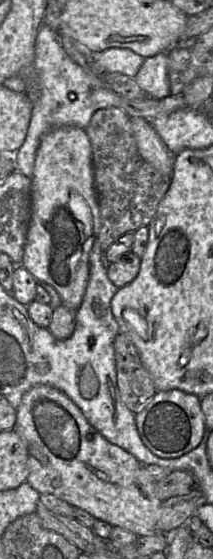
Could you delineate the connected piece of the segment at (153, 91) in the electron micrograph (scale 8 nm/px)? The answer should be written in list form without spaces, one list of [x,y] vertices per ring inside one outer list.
[[[161,52],[145,58],[134,78],[149,97],[163,99],[171,95],[167,53]]]

